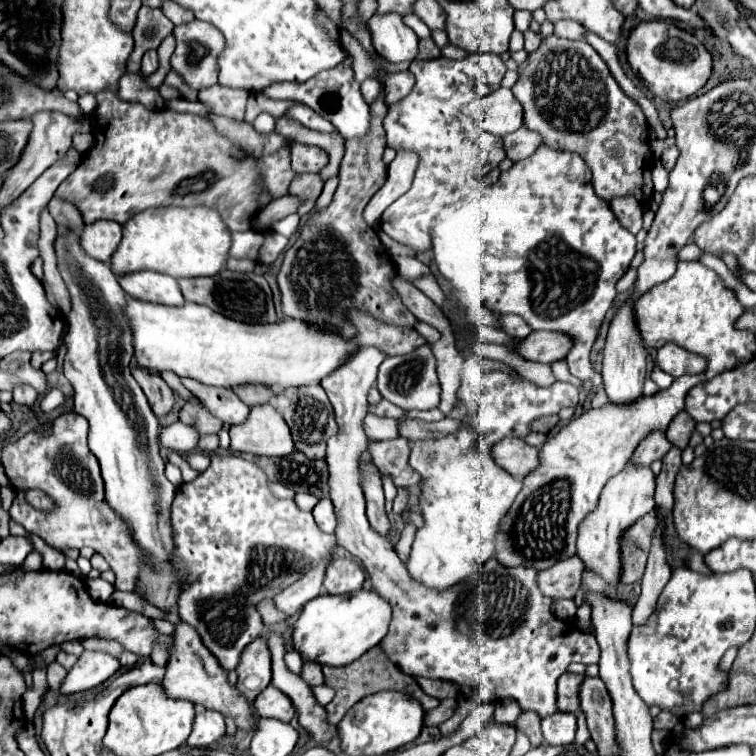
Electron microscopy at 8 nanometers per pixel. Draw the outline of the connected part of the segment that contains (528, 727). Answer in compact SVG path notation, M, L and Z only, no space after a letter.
M522 711L522 715L516 719L516 727L526 733L532 747L544 743L544 737L540 733L540 717L534 711Z

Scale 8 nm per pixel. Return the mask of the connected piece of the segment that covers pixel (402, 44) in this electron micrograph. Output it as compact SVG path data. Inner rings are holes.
M398 13L372 15L368 25L376 53L390 63L414 61L418 57L418 37L402 23Z

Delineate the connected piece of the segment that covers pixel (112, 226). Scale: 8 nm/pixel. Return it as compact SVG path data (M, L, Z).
M94 221L92 225L84 225L80 235L84 251L102 263L110 261L120 239L122 239L122 225L112 221Z

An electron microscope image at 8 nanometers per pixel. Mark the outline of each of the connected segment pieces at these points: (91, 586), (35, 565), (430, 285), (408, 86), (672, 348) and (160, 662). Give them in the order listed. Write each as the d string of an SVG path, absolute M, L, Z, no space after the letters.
M86 579L86 587L88 591L92 591L92 599L96 601L108 601L106 597L114 593L114 585L106 583L104 579Z
M32 551L28 554L25 561L21 565L22 571L37 571L40 570L42 564L42 556L37 551Z
M426 275L426 277L418 279L418 281L414 281L414 285L416 285L426 297L430 297L438 307L442 307L442 303L444 303L444 291L440 289L440 285L436 283L436 279L434 279L432 275Z
M410 71L392 73L384 77L384 91L386 91L386 105L394 105L402 101L414 89L414 75Z
M666 343L664 347L658 349L656 365L672 377L682 377L682 375L702 373L706 367L706 361L700 355L690 353L674 343Z
M156 644L153 647L150 659L152 659L156 665L166 667L166 663L168 663L169 659L169 654L162 645Z

